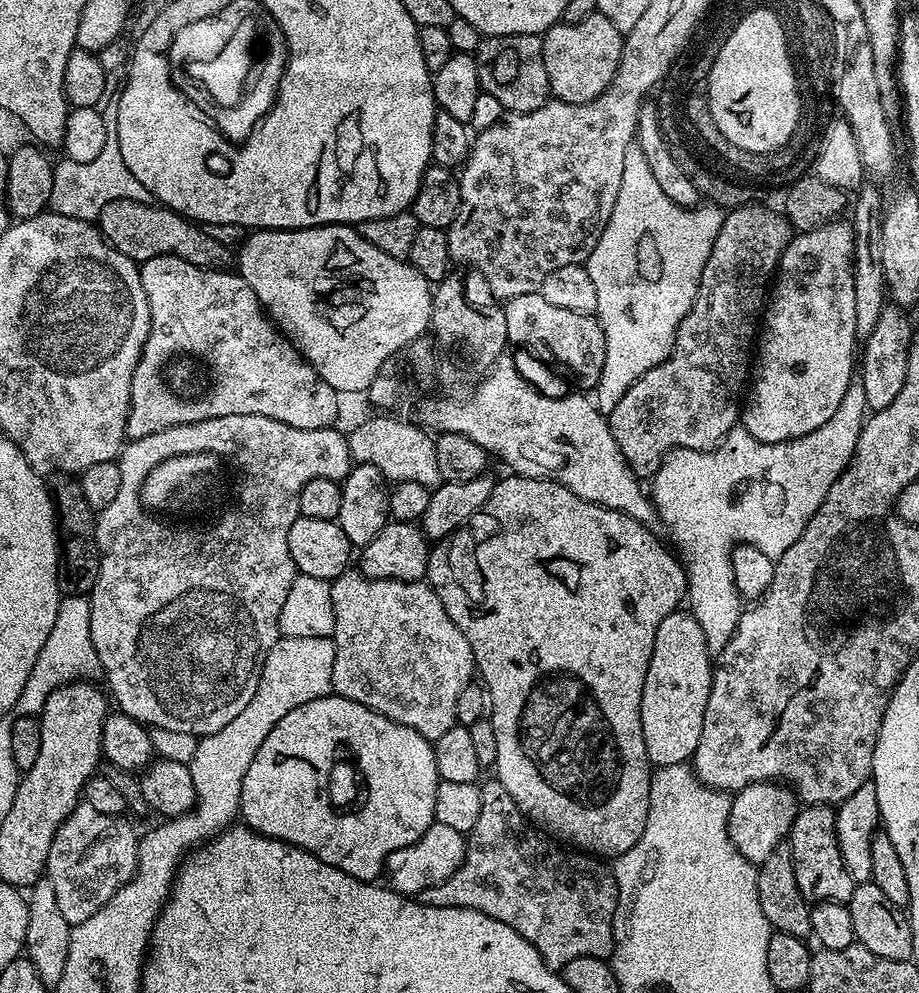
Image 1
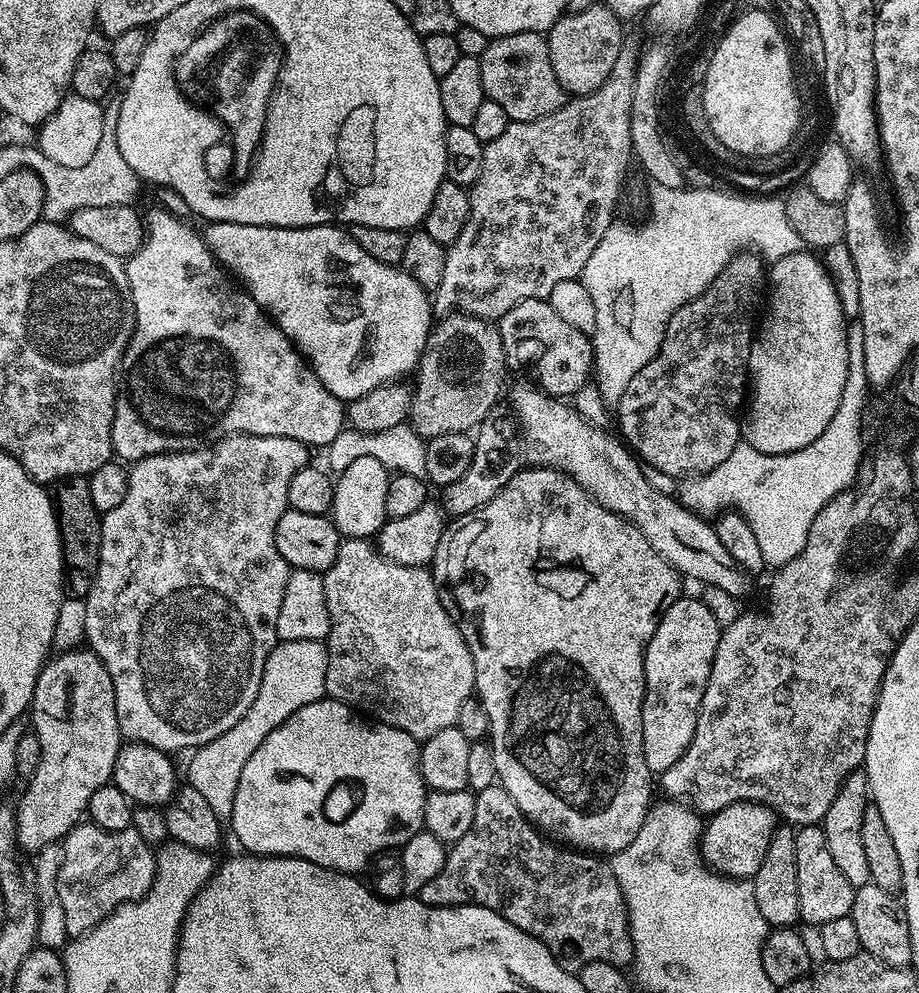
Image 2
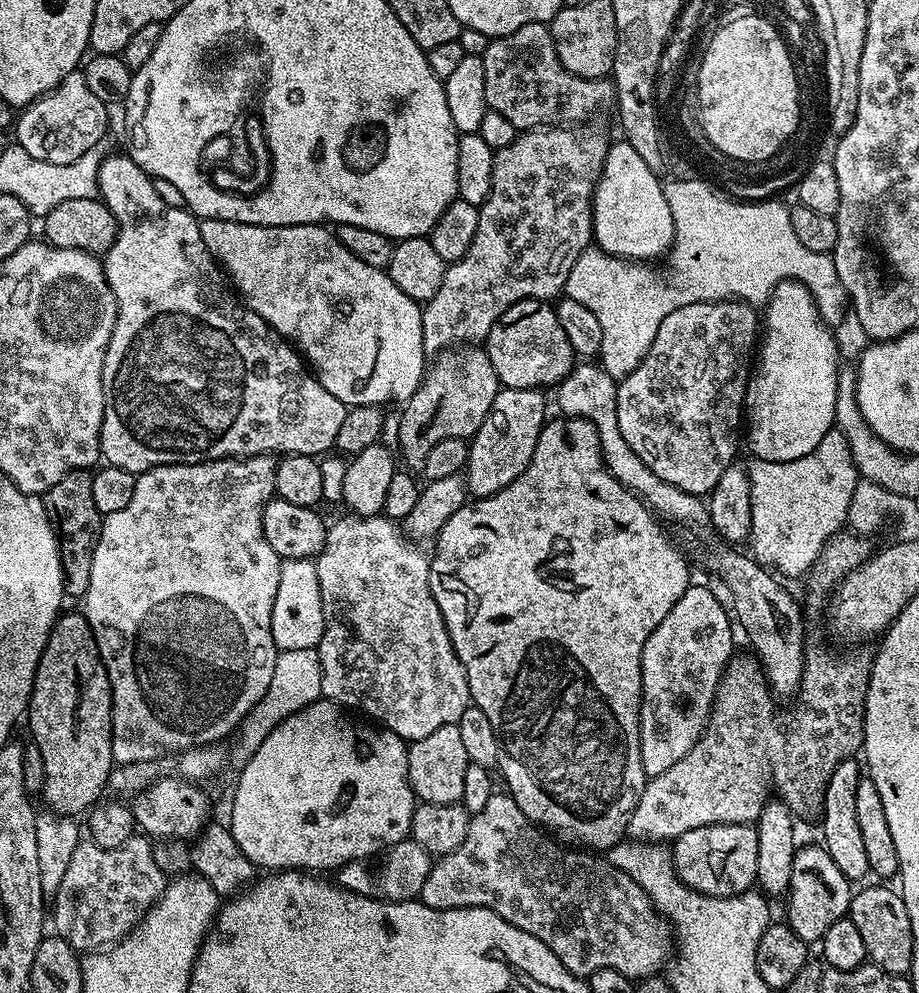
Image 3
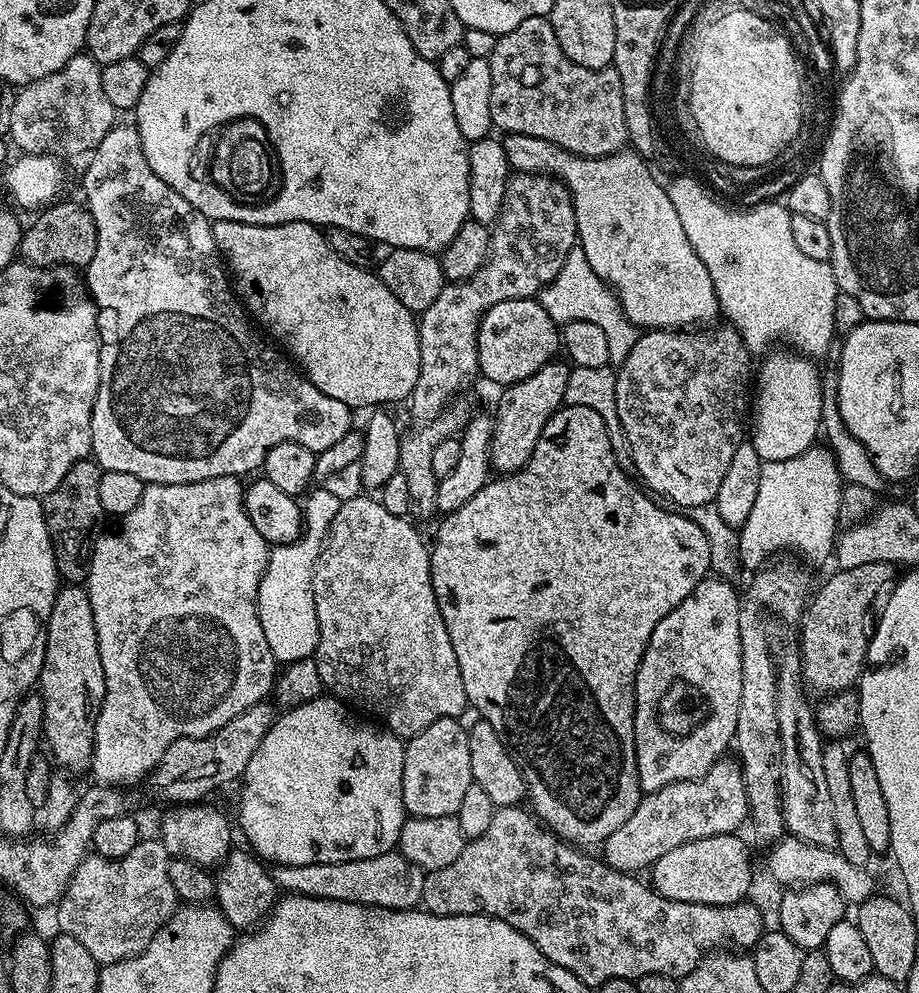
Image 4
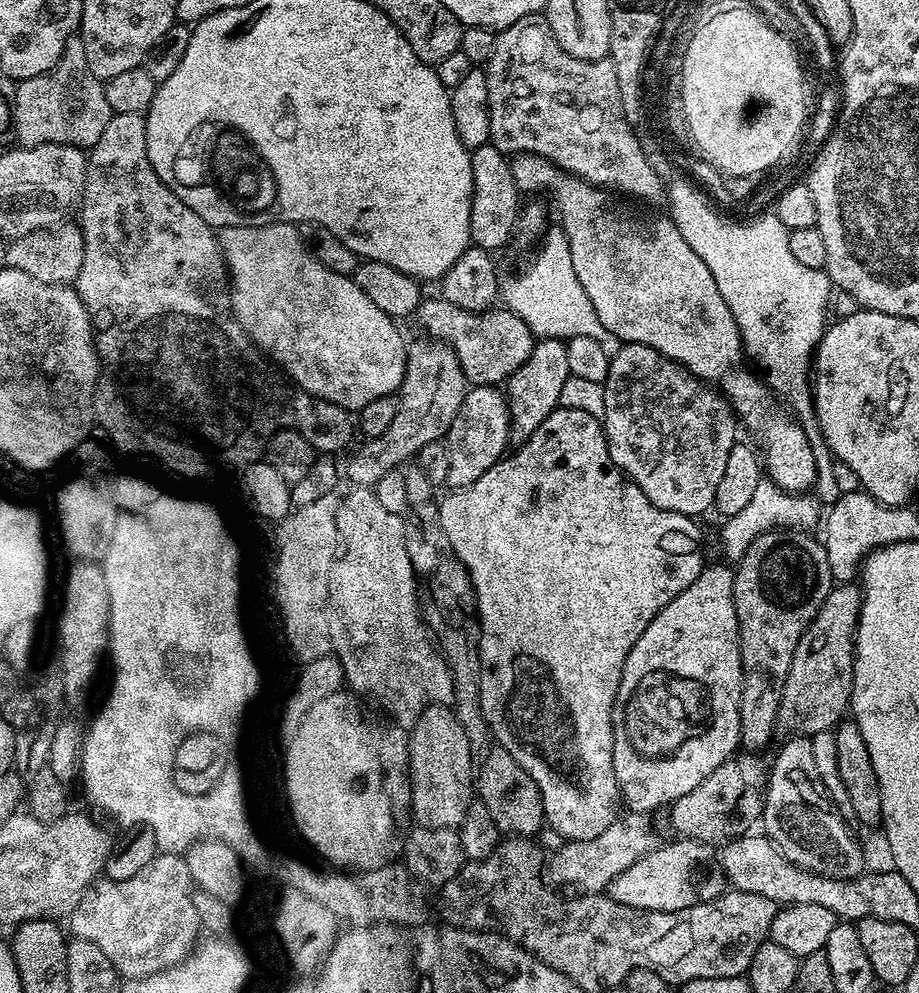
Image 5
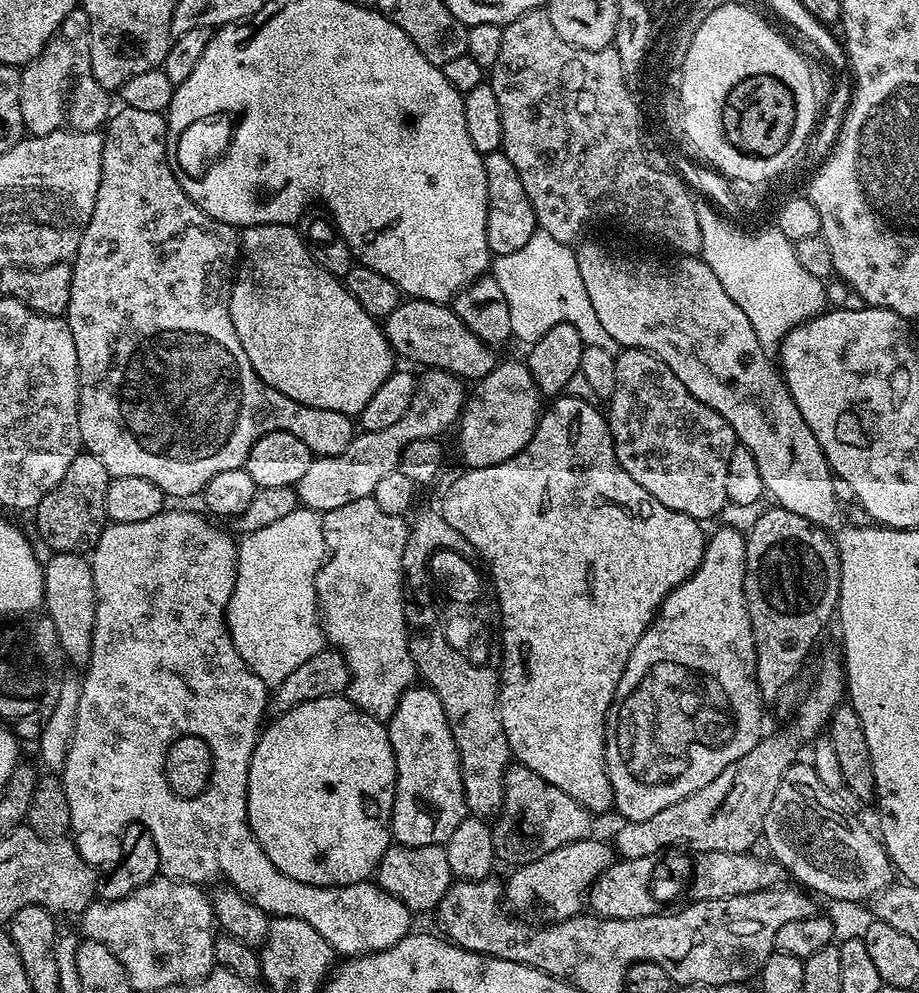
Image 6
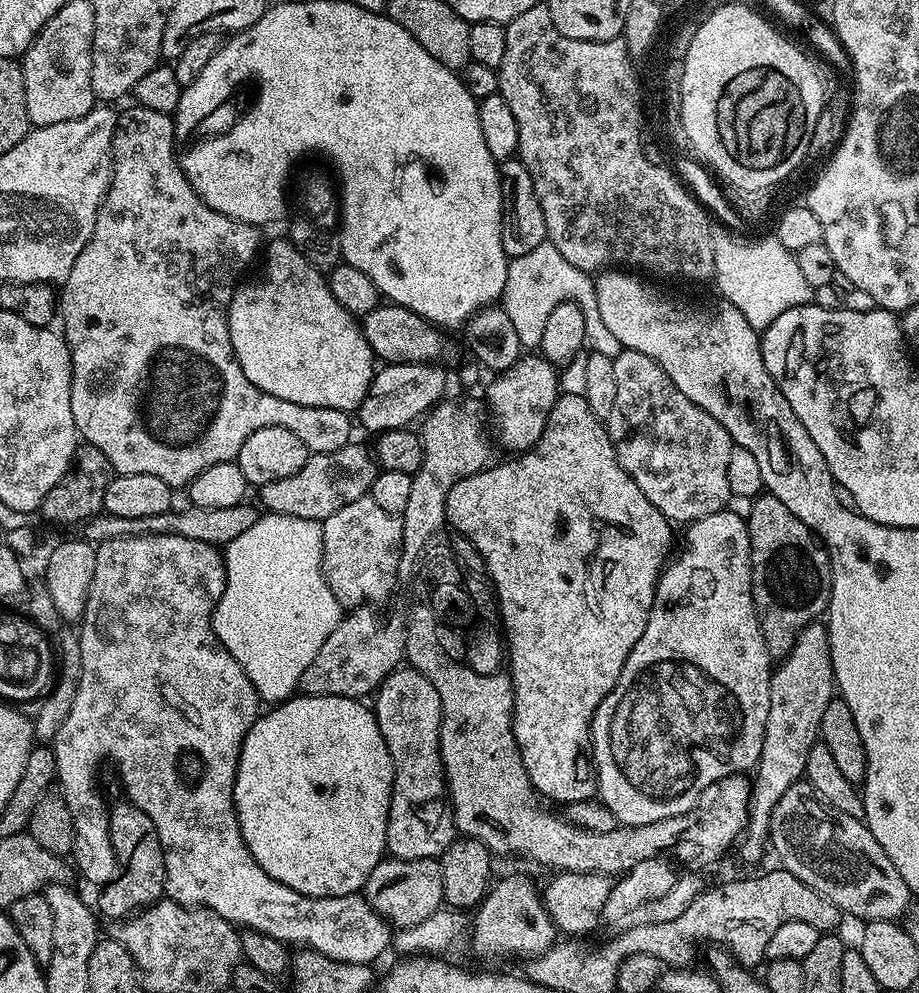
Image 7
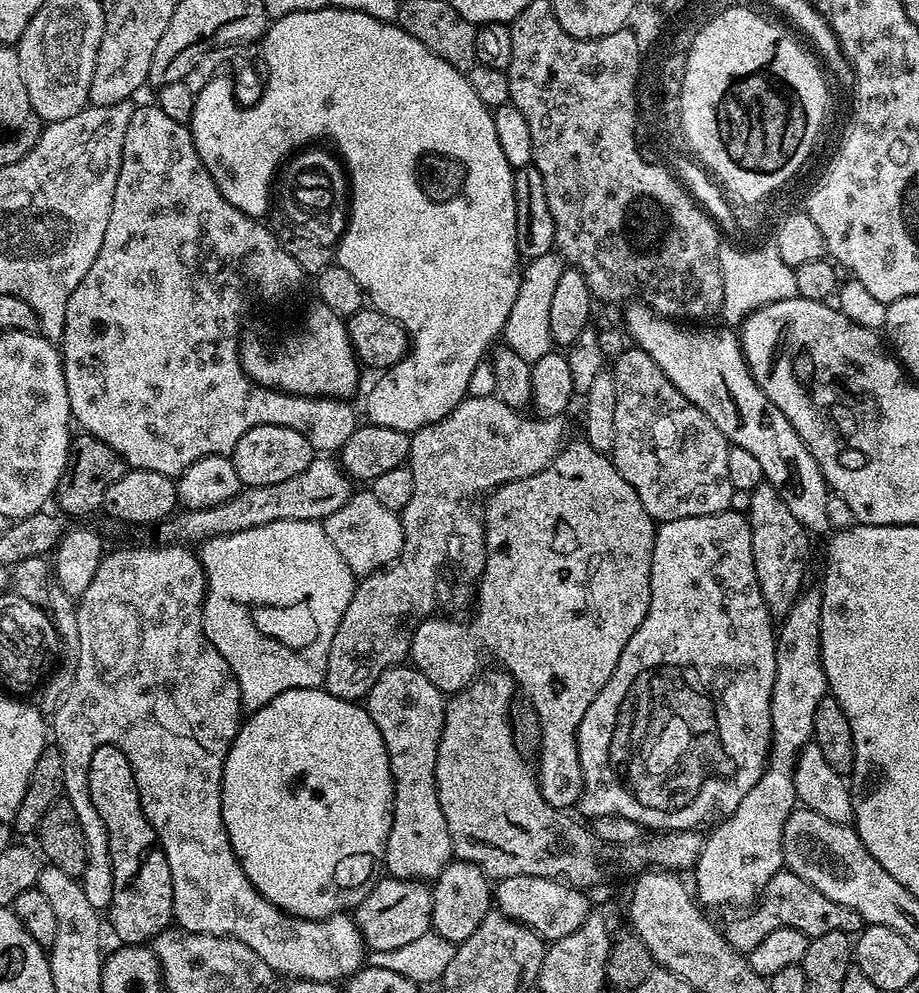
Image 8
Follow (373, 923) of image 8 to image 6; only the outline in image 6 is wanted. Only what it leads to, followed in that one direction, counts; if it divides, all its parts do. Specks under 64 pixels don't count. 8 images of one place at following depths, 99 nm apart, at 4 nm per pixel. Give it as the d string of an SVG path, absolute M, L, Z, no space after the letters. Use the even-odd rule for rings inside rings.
M393 843L386 850L386 854L382 854L374 880L380 887L394 894L412 913L431 913L438 906L438 902L442 902L448 887L454 883L448 849L443 844L408 848L405 844Z

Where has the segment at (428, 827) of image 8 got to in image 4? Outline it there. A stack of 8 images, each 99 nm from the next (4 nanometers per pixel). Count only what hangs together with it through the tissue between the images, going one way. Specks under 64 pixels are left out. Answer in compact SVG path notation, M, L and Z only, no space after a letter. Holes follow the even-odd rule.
M454 716L438 718L438 722L430 722L426 730L422 730L405 743L402 798L404 811L408 816L455 816L458 806L462 806L462 798L473 783L468 729L460 723Z

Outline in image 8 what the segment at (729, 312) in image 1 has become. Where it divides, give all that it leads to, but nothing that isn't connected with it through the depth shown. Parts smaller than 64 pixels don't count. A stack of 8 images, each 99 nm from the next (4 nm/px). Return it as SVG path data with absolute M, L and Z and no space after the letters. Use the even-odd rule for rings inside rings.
M635 346L625 347L624 351L615 357L613 364L616 365L611 365L610 371L616 387L616 401L614 402L614 446L610 453L610 459L618 470L618 474L622 474L622 478L626 478L626 482L630 482L630 486L634 486L646 514L650 514L653 521L663 522L665 520L694 518L695 516L729 511L730 494L734 491L730 482L730 470L726 466L726 454L730 445L727 438L718 430L718 426L714 426L714 422L710 422L707 414L702 410L698 410L698 406L694 406L694 402L690 402L673 386L670 378L666 378L666 374L662 374L658 362L654 362L654 358L650 358L650 354L646 354L641 348Z

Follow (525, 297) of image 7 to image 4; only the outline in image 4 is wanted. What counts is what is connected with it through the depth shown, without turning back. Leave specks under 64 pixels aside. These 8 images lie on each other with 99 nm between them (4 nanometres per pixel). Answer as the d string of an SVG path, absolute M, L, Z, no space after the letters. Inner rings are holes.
M574 247L564 260L562 270L558 270L556 277L549 282L548 287L538 296L540 304L546 311L559 314L568 313L573 320L594 322L594 326L602 326L602 334L606 334L606 342L610 342L610 361L618 366L630 354L638 335L635 324L630 323L624 316L620 303L616 300L616 293L604 281L590 270L590 262L586 262L586 254L580 247Z

